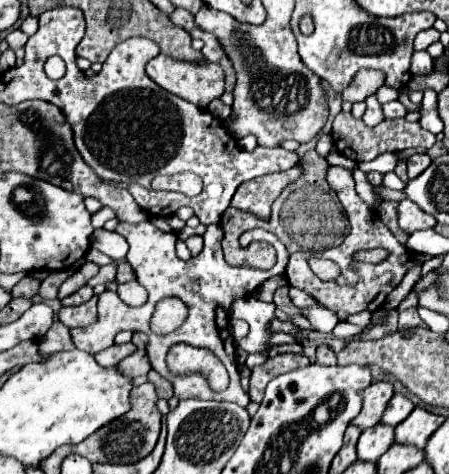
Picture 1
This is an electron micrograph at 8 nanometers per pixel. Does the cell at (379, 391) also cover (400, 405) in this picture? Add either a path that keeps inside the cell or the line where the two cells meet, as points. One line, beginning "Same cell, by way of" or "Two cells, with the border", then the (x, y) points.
Two cells, with the border (381, 421), (385, 409), (388, 407), (389, 401), (395, 396), (395, 394)

